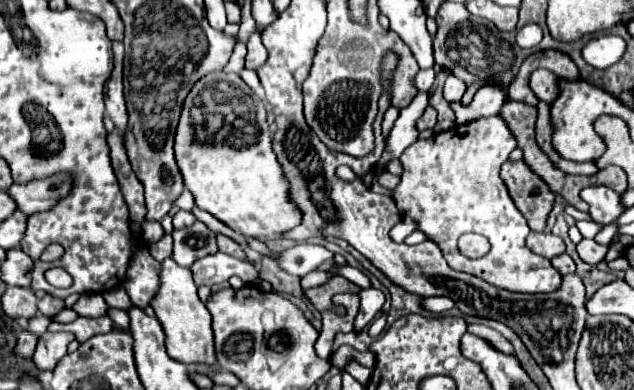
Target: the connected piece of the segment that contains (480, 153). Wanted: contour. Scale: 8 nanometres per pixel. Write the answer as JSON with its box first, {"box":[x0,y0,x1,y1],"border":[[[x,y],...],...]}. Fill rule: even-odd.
{"box":[393,116,561,292],"border":[[[501,116],[479,118],[427,140],[417,140],[399,158],[403,174],[399,186],[393,190],[393,200],[403,214],[419,222],[419,230],[441,248],[453,270],[473,274],[509,292],[553,292],[559,288],[561,278],[547,258],[533,254],[525,246],[525,238],[531,230],[499,178],[499,168],[515,146],[517,142]],[[457,144],[473,152],[457,156]],[[465,232],[485,236],[491,242],[491,250],[477,260],[463,256],[457,240]]]}

